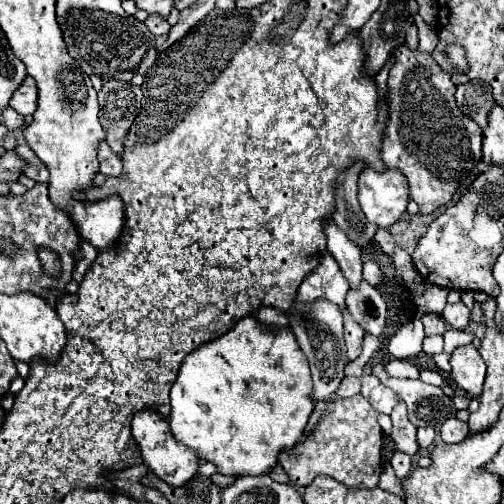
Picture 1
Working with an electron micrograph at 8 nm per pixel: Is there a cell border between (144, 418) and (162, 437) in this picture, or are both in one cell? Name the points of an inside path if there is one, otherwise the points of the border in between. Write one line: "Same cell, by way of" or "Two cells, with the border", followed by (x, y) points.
Same cell, by way of (152, 430)

